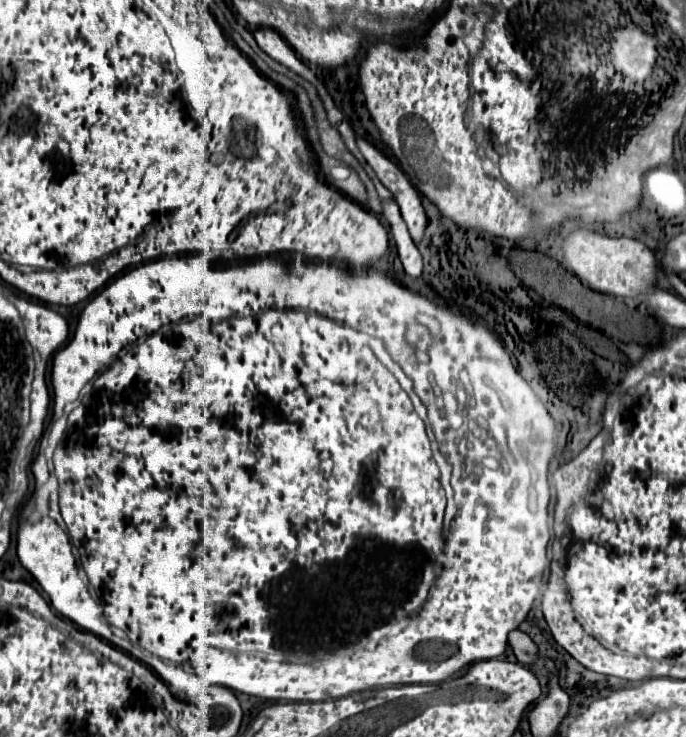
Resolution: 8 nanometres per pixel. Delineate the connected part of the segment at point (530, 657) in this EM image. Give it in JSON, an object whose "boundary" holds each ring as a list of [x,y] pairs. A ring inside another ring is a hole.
{"boundary":[[[515,629],[515,631],[509,633],[509,647],[513,649],[513,653],[515,653],[515,657],[517,657],[519,663],[529,665],[529,663],[533,663],[539,657],[537,647],[531,641],[531,637],[527,633],[519,631],[519,629]]]}

